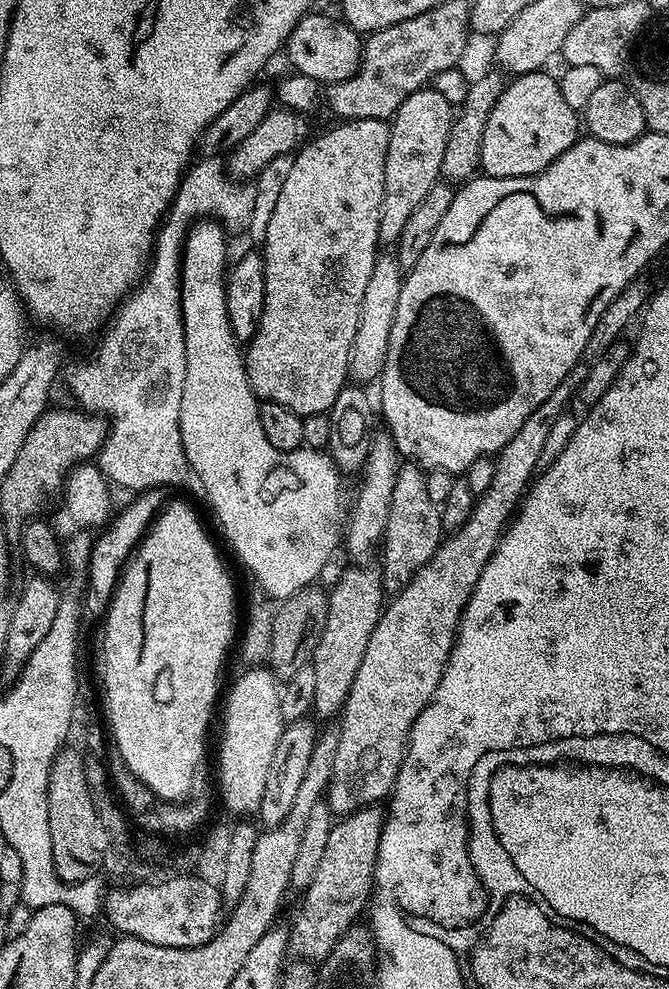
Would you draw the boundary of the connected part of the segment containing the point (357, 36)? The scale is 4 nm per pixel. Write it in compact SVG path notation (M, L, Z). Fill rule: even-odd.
M317 10L309 11L296 23L288 35L286 53L295 71L306 78L314 78L317 84L327 86L350 78L358 70L360 56L364 53L361 33L343 19L323 16Z

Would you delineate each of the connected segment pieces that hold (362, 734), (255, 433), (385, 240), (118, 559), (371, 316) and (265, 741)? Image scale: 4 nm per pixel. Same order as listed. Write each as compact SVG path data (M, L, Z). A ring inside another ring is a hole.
M637 278L628 283L628 285L608 303L606 310L602 310L602 318L598 318L598 323L595 324L594 331L590 334L590 342L586 342L586 350L582 354L580 361L572 367L567 378L552 391L550 398L546 398L546 402L542 402L542 406L538 406L538 410L534 410L534 414L530 414L530 418L526 418L526 422L522 422L522 430L518 430L518 434L514 434L514 438L510 438L510 442L506 442L506 446L504 446L500 452L496 453L494 457L494 482L490 482L490 490L486 490L482 493L475 503L473 503L472 513L466 518L466 522L457 532L451 533L447 539L439 544L436 548L436 552L430 558L430 562L426 562L426 566L422 566L418 569L414 574L414 578L410 580L407 586L404 587L401 592L395 593L395 595L387 601L386 607L381 611L380 617L378 618L378 626L374 626L374 634L370 634L370 642L366 642L366 654L362 654L362 666L358 666L358 674L354 674L354 686L350 686L350 694L344 703L344 710L338 717L340 733L335 737L338 742L338 751L334 758L334 774L330 774L330 782L328 783L328 791L326 793L326 802L330 806L333 817L346 817L350 815L351 812L357 812L359 808L379 805L381 802L387 801L389 797L391 797L392 788L396 784L396 779L398 778L398 770L404 761L404 753L408 750L408 735L410 734L410 730L414 726L418 714L422 714L422 710L425 706L432 701L434 690L438 690L438 682L442 678L444 667L448 664L448 655L452 653L452 647L456 641L456 631L460 628L460 616L464 612L464 607L470 598L470 594L476 588L476 583L482 574L482 570L486 566L486 562L494 554L497 540L504 535L505 528L508 527L514 513L519 509L521 500L524 499L534 477L537 475L538 454L542 454L542 446L546 446L546 437L550 434L550 426L564 413L564 411L566 411L569 405L573 403L576 389L583 386L586 382L586 374L590 374L590 366L595 360L602 358L602 354L606 354L608 348L614 346L616 340L621 339L623 332L620 331L631 322L632 316L639 317L641 313L643 313L649 299L650 287L648 288L648 284L644 281L644 278Z
M197 222L184 238L184 260L180 263L180 293L186 338L186 382L182 386L180 429L182 446L194 476L200 479L208 504L216 511L224 536L232 543L244 568L257 580L259 591L273 601L285 600L298 590L315 585L320 571L332 560L346 532L344 480L331 456L307 446L283 452L270 446L262 430L261 401L254 393L244 369L241 345L230 330L226 310L228 240L216 222Z
M425 86L410 94L410 98L406 98L391 117L392 133L386 150L386 182L380 219L381 245L395 245L402 234L402 226L406 226L406 218L414 214L414 206L418 206L418 202L426 198L430 186L441 179L442 154L446 154L453 119L454 105L435 86Z
M151 488L139 493L119 515L111 519L111 522L100 532L100 536L93 541L91 562L88 567L88 588L85 592L84 610L98 619L101 619L111 604L112 595L122 575L123 568L127 565L129 558L133 555L137 546L143 540L143 536L151 527L157 514L167 503L169 489Z
M377 255L374 262L374 274L370 274L366 294L362 294L362 314L358 322L358 334L354 334L352 358L348 362L348 371L353 381L379 381L386 362L386 350L390 346L390 326L394 326L394 314L398 310L398 294L403 285L404 276L395 255Z
M252 666L236 680L236 685L228 692L228 701L224 704L224 733L220 736L220 784L218 780L218 796L224 799L224 804L233 812L234 817L247 817L247 812L252 814L259 813L260 803L262 802L262 793L266 790L266 774L270 774L270 758L274 758L274 749L278 746L278 738L282 738L286 727L286 721L282 718L282 706L280 705L281 689L278 687L278 681L272 669L267 666Z

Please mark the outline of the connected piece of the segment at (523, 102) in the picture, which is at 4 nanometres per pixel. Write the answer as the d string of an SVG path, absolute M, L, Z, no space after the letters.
M547 71L521 72L504 85L504 93L494 102L486 118L480 147L480 168L483 175L494 178L522 178L541 172L553 164L559 156L581 135L582 120L575 110L562 98L560 81L555 75L547 76Z

